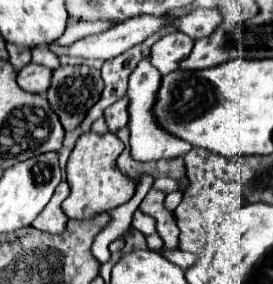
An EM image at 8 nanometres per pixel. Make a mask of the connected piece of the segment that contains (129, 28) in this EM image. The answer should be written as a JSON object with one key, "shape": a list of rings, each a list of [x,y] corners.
{"shape":[[[139,16],[133,20],[127,20],[123,24],[117,24],[101,34],[85,36],[69,46],[61,46],[57,42],[49,44],[49,50],[55,56],[77,56],[77,58],[115,58],[129,50],[135,44],[141,44],[147,36],[157,32],[161,26],[167,24],[167,18],[155,18],[155,16]]]}

